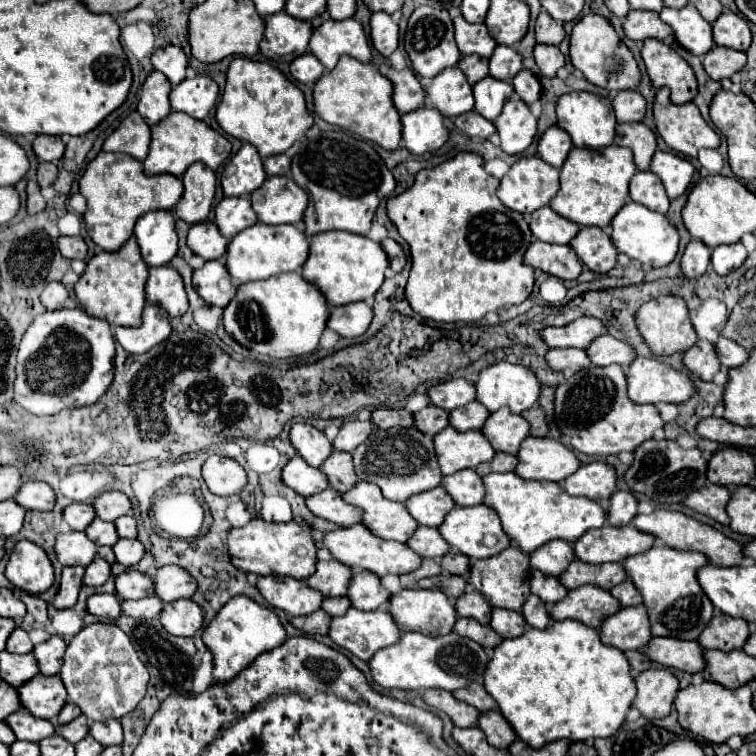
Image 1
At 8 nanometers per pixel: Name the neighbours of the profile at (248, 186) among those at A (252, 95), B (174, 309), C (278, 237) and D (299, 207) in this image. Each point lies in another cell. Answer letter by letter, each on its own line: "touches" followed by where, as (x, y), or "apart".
A: touches (256, 149)
B: apart
C: apart
D: touches (259, 187)

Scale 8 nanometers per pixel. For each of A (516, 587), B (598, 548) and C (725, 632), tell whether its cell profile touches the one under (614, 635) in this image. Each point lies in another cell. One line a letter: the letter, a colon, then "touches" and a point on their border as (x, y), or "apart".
A: apart
B: apart
C: apart

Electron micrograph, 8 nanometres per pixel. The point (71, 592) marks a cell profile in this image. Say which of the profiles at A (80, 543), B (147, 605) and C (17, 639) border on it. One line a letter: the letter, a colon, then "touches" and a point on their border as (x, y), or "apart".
A: touches (75, 565)
B: apart
C: apart

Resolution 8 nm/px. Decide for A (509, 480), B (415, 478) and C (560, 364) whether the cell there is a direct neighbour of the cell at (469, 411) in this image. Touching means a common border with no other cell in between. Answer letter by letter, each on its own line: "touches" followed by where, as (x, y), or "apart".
A: apart
B: apart
C: apart

